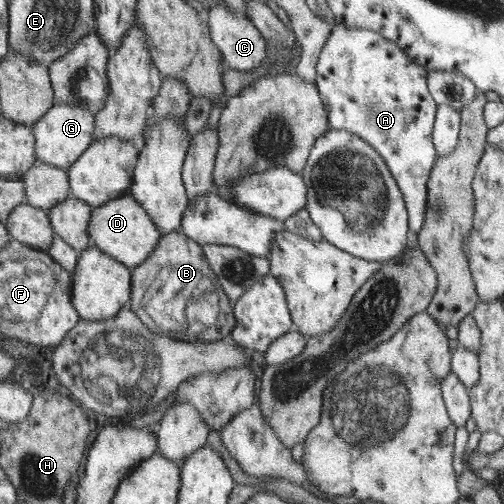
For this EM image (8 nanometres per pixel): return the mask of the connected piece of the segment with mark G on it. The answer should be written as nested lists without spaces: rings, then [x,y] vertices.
[[[56,103],[47,115],[35,123],[33,130],[36,136],[38,158],[68,172],[73,163],[81,158],[81,155],[88,150],[95,140],[96,114],[89,108],[63,106]]]

